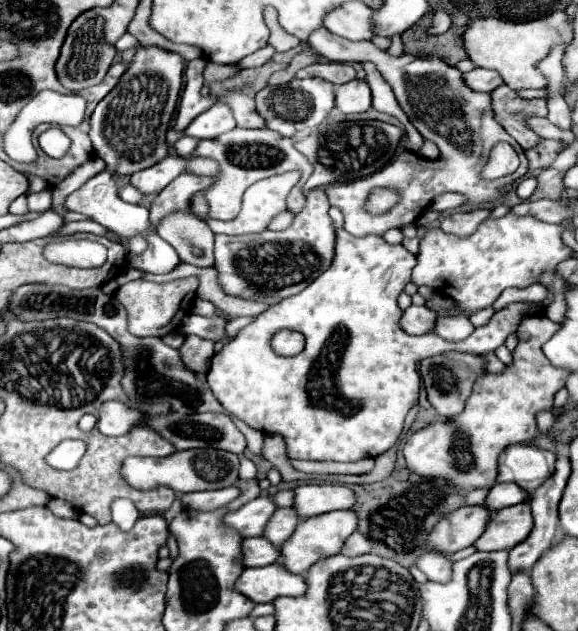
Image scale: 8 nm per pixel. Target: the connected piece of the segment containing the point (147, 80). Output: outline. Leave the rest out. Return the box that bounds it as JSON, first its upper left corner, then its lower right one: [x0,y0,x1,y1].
[89,47,183,179]

